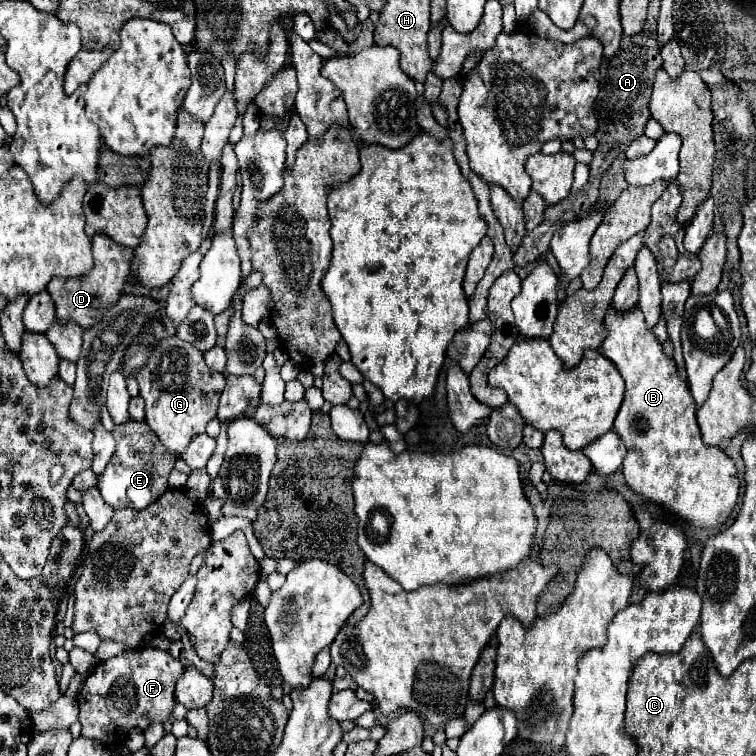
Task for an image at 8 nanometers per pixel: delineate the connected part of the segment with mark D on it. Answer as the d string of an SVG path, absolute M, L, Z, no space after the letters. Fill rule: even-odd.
M96 234L92 238L92 252L94 252L94 268L90 274L80 278L54 278L48 284L48 294L52 296L56 304L56 316L60 324L76 322L82 328L92 328L92 324L100 322L100 316L120 300L124 286L128 284L130 274L130 262L132 262L132 250L118 246L114 240L110 240L104 234Z

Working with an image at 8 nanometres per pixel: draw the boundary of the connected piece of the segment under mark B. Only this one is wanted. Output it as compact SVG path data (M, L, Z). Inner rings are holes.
M638 308L626 314L610 310L604 318L604 326L608 330L608 336L602 342L600 352L608 360L612 360L612 364L618 368L620 376L626 382L626 396L614 420L614 430L628 450L622 466L626 484L646 502L654 502L668 508L672 514L680 516L694 528L712 528L724 524L732 514L740 492L736 466L734 460L726 456L720 448L704 446L696 422L696 406L692 402L686 382L678 378L676 362L662 352L662 344L654 338L652 330L646 328L644 316Z

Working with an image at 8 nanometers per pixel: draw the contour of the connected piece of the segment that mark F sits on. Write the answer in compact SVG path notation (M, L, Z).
M146 646L138 652L124 652L100 662L86 678L78 694L82 736L100 740L106 746L126 742L132 728L146 730L152 722L164 724L174 710L174 684L184 674L184 664L170 652Z

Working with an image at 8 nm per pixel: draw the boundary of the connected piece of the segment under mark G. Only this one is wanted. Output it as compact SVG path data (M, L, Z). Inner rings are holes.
M172 336L158 342L148 364L136 372L136 380L140 384L140 396L146 400L146 424L168 448L168 452L182 458L188 440L204 434L206 424L216 418L218 398L226 386L226 378L210 370L204 362L204 354L190 342Z

